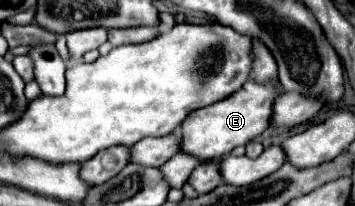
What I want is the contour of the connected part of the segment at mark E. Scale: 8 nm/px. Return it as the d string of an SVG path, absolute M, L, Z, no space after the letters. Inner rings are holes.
M246 81L246 85L234 91L230 97L190 113L190 117L180 125L180 135L184 137L182 149L188 149L188 153L196 153L196 157L200 157L202 161L222 159L234 147L246 145L248 141L256 139L270 127L272 113L274 113L272 107L274 107L276 97L278 97L276 83Z

